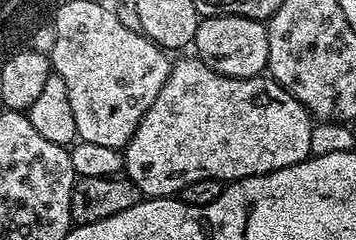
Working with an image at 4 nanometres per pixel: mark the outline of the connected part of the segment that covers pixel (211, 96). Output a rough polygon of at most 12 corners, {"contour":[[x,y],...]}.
{"contour":[[177,59],[124,148],[147,198],[311,157],[269,76]]}

